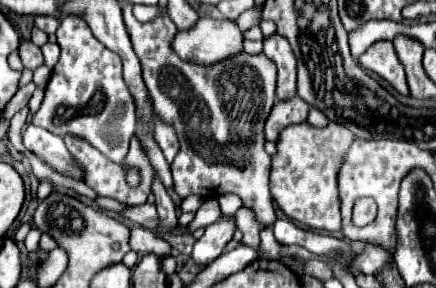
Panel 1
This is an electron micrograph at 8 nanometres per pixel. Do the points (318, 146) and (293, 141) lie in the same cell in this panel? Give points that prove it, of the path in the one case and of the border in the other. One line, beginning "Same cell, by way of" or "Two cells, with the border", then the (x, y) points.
Same cell, by way of (305, 145)

